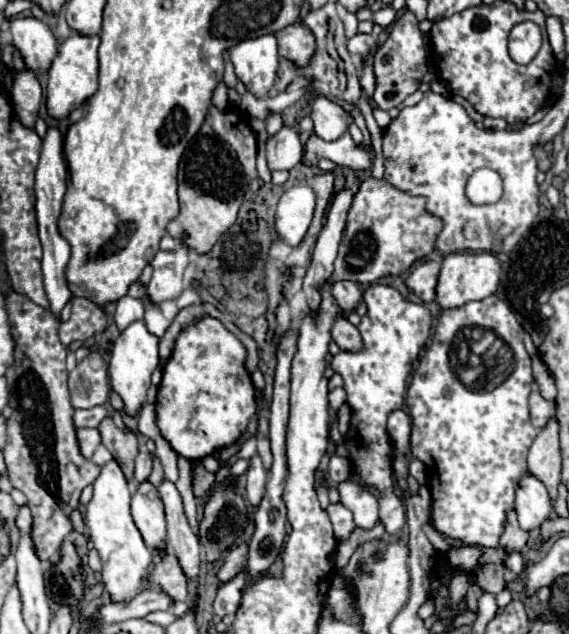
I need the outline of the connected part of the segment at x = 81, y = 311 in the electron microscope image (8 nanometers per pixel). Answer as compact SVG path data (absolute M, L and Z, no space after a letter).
M75 298L71 308L71 318L61 322L59 338L63 346L69 346L73 340L87 342L91 336L101 334L107 324L105 308L91 302L89 298Z

